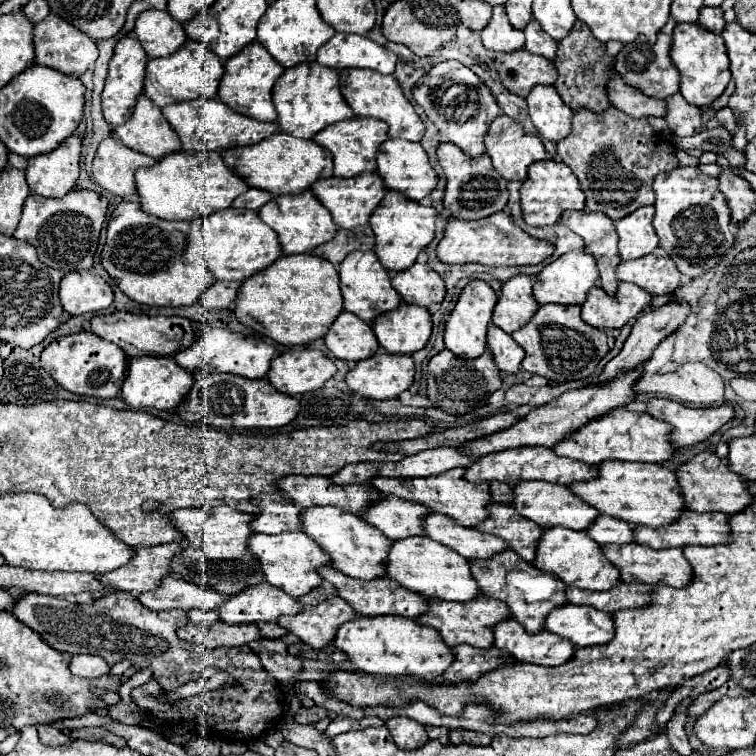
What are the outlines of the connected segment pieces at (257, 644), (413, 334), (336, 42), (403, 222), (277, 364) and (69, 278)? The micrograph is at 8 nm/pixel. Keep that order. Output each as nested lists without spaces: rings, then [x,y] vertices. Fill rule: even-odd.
[[[255,640],[249,644],[253,652],[259,654],[261,664],[269,670],[281,684],[297,682],[297,672],[301,670],[301,658],[287,652],[287,644],[281,640]]]
[[[401,304],[397,310],[389,310],[371,322],[371,328],[381,344],[391,354],[413,354],[421,350],[431,336],[431,314],[427,308],[415,304]]]
[[[335,34],[317,52],[317,62],[335,70],[371,68],[381,74],[393,74],[397,56],[367,36]]]
[[[387,190],[385,198],[381,200],[381,204],[371,214],[371,220],[369,220],[369,226],[373,228],[375,240],[377,240],[375,254],[383,262],[383,266],[387,270],[395,270],[395,272],[409,268],[415,262],[417,254],[433,240],[435,218],[437,218],[435,208],[425,208],[419,202],[405,198],[397,190]]]
[[[291,348],[271,362],[267,380],[283,394],[295,396],[321,388],[335,372],[333,360],[321,350]]]
[[[77,270],[63,276],[59,300],[69,314],[99,312],[113,304],[113,288],[93,270]]]

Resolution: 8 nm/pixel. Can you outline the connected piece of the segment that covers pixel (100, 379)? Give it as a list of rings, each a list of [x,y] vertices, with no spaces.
[[[79,332],[71,336],[59,336],[51,344],[47,344],[41,352],[41,366],[59,386],[73,394],[113,398],[121,390],[127,370],[127,356],[113,342],[107,342],[93,332]]]

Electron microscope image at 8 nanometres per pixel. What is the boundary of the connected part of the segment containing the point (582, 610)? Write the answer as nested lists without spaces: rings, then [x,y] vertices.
[[[563,604],[553,608],[545,618],[543,628],[571,640],[575,648],[605,644],[615,634],[611,614],[601,614],[599,610],[593,610],[593,606],[577,604]]]

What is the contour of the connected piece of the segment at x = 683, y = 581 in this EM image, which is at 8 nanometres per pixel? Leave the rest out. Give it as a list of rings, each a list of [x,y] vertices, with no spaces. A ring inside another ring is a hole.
[[[609,544],[601,546],[603,554],[609,558],[611,564],[615,564],[621,572],[621,580],[625,582],[643,582],[643,584],[665,584],[683,588],[691,580],[691,566],[683,558],[683,552],[679,548],[667,548],[667,550],[653,550],[639,544]]]

